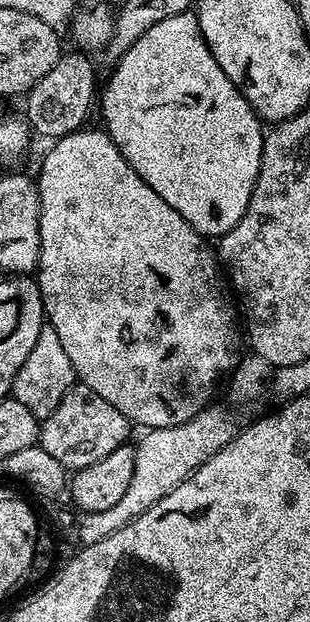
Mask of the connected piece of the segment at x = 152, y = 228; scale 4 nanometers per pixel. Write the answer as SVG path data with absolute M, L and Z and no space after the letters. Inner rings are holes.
M81 127L75 133L65 137L57 137L51 142L52 150L44 157L40 165L40 177L35 178L36 190L40 196L40 264L34 273L36 286L40 288L40 298L44 304L44 316L47 324L58 331L58 339L62 342L62 351L72 364L72 370L83 384L90 386L110 407L118 407L122 415L133 426L144 425L145 430L158 427L174 427L178 423L186 423L205 405L209 404L212 384L220 377L220 372L232 361L232 356L242 345L242 325L236 322L238 305L226 284L221 262L207 240L201 237L154 187L147 185L126 163L126 159L118 151L118 147L108 138L103 128L88 129Z

